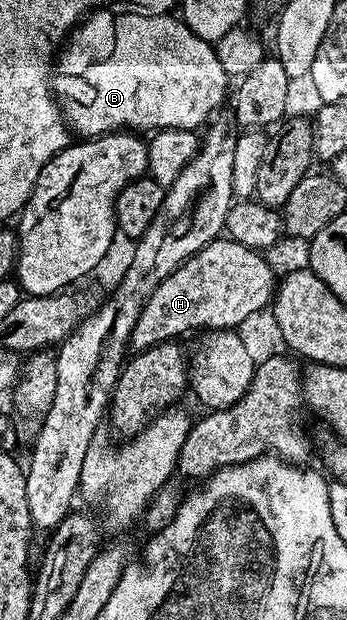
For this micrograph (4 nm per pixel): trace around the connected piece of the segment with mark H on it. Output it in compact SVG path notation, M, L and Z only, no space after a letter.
M228 238L213 240L197 251L152 292L136 319L129 338L130 349L134 353L145 352L191 330L233 330L250 314L268 307L275 295L277 274L262 256L260 251Z

